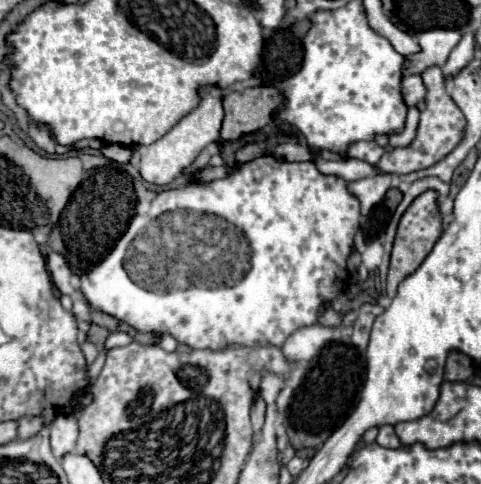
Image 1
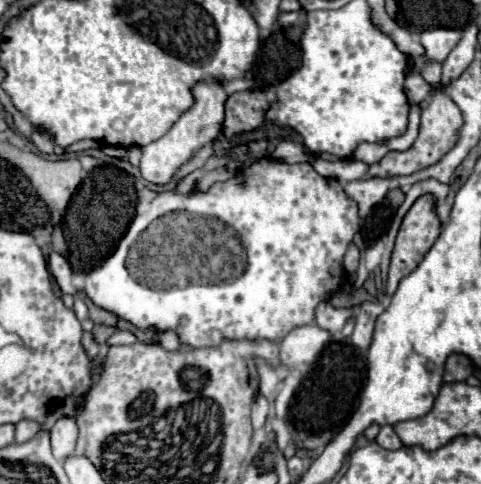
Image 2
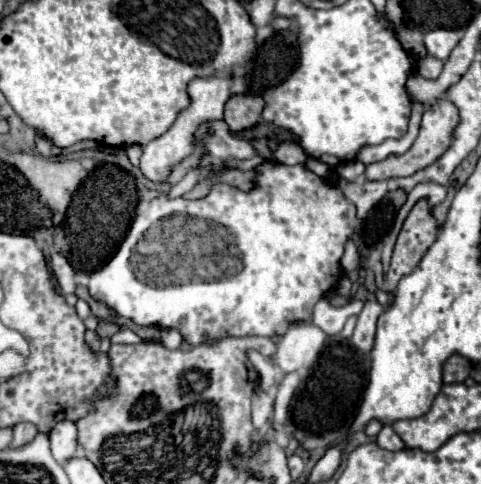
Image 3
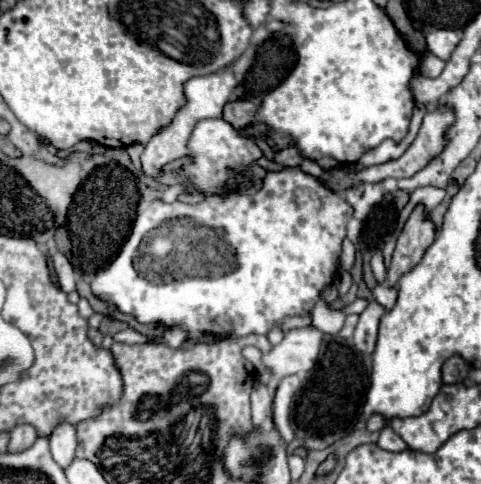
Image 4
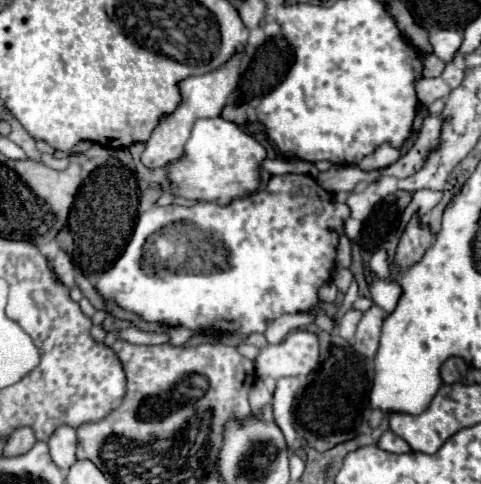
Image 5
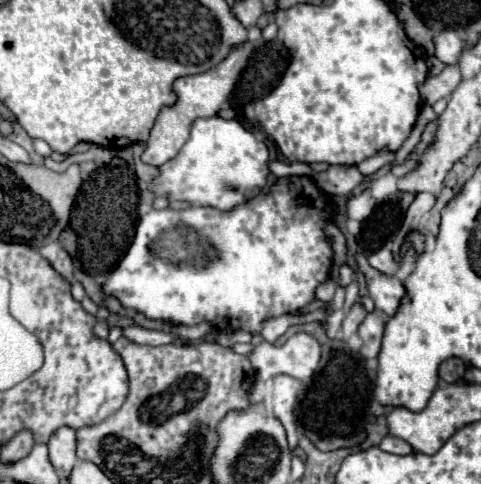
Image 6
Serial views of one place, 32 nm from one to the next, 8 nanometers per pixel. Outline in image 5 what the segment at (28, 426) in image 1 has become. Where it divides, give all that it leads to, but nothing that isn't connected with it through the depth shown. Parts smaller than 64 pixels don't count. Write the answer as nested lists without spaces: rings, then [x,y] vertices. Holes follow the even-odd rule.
[[[18,428],[10,438],[8,444],[4,446],[4,456],[22,456],[24,452],[28,452],[32,448],[32,444],[36,444],[34,432],[32,428]]]

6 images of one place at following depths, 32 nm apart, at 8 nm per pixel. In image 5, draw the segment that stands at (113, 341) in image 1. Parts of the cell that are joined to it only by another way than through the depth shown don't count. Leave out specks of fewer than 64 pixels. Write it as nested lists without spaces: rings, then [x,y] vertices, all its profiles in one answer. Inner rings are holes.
[[[134,326],[122,330],[120,338],[128,340],[130,344],[166,344],[168,342],[168,334],[164,332],[144,332]]]

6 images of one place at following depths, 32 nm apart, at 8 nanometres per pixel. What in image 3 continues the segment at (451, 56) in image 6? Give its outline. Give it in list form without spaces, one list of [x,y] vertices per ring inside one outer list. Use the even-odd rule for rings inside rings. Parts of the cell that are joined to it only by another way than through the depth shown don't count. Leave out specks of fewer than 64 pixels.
[[[438,28],[432,32],[424,34],[424,46],[428,48],[428,54],[446,60],[450,56],[450,52],[454,50],[454,46],[460,42],[462,38],[462,30],[446,30],[446,28]]]

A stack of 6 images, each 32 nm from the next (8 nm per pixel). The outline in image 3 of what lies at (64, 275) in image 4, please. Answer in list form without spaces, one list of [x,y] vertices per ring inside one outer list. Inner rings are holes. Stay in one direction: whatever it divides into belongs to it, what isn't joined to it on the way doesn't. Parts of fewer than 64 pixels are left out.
[[[52,254],[52,270],[54,276],[62,288],[64,294],[72,294],[76,290],[76,282],[74,282],[74,270],[68,264],[68,260],[62,254]]]

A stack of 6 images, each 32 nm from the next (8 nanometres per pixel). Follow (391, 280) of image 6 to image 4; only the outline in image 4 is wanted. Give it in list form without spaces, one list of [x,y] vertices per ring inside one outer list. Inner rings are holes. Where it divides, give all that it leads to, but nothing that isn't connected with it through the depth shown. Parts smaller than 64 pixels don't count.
[[[376,284],[372,288],[372,294],[374,294],[374,300],[384,306],[386,310],[390,310],[394,304],[396,304],[396,296],[398,296],[398,288],[396,286],[382,286],[382,284]]]

